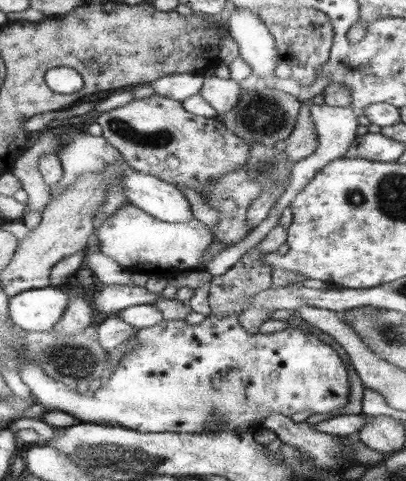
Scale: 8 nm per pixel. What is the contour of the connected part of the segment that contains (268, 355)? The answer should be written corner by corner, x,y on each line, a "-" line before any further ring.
209,315
196,325
188,324
186,319
163,320
156,326
138,329
135,347
120,359
114,374
95,392
73,391
67,384
47,376
34,361
24,361
19,366
19,375
37,402
50,411
71,414
77,422
122,426
145,433
220,432
205,428
212,428
221,420
227,424
226,431
251,428
260,424
257,420
275,412
288,417
300,410
308,410
310,414
341,414
350,400
350,383
346,365
331,345
320,341
316,335
291,327
267,334
248,333
237,316

